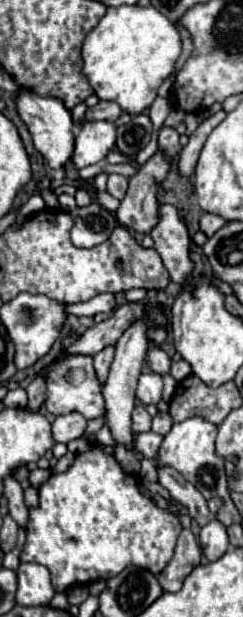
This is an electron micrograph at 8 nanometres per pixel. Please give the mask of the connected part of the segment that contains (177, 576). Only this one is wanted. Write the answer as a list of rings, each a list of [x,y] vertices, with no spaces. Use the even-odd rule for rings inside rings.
[[[183,529],[177,545],[175,545],[175,555],[167,563],[167,567],[159,573],[159,585],[167,593],[175,593],[181,589],[183,579],[201,563],[201,549],[197,545],[197,539],[189,529]]]

